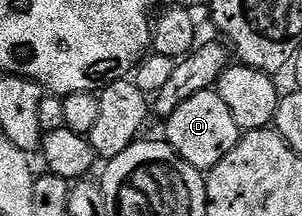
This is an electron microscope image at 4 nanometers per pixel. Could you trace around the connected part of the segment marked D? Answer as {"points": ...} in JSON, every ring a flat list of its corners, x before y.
{"points":[[216,89,195,92,191,100,183,100,164,126,164,141,184,162,202,172,213,170,215,164,219,164,219,160,223,160,223,156,235,148,243,133,235,124,235,116,231,116,231,108,227,108,223,96,219,96]]}

